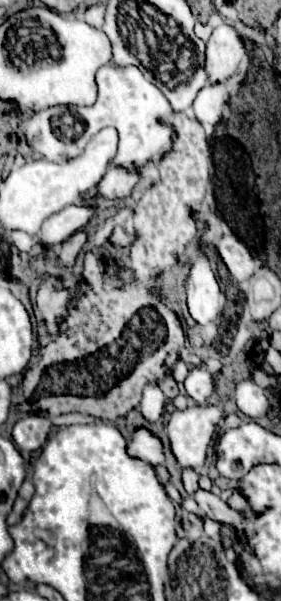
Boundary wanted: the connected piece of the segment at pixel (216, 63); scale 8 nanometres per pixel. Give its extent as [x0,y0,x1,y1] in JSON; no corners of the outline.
[207,24,247,82]

